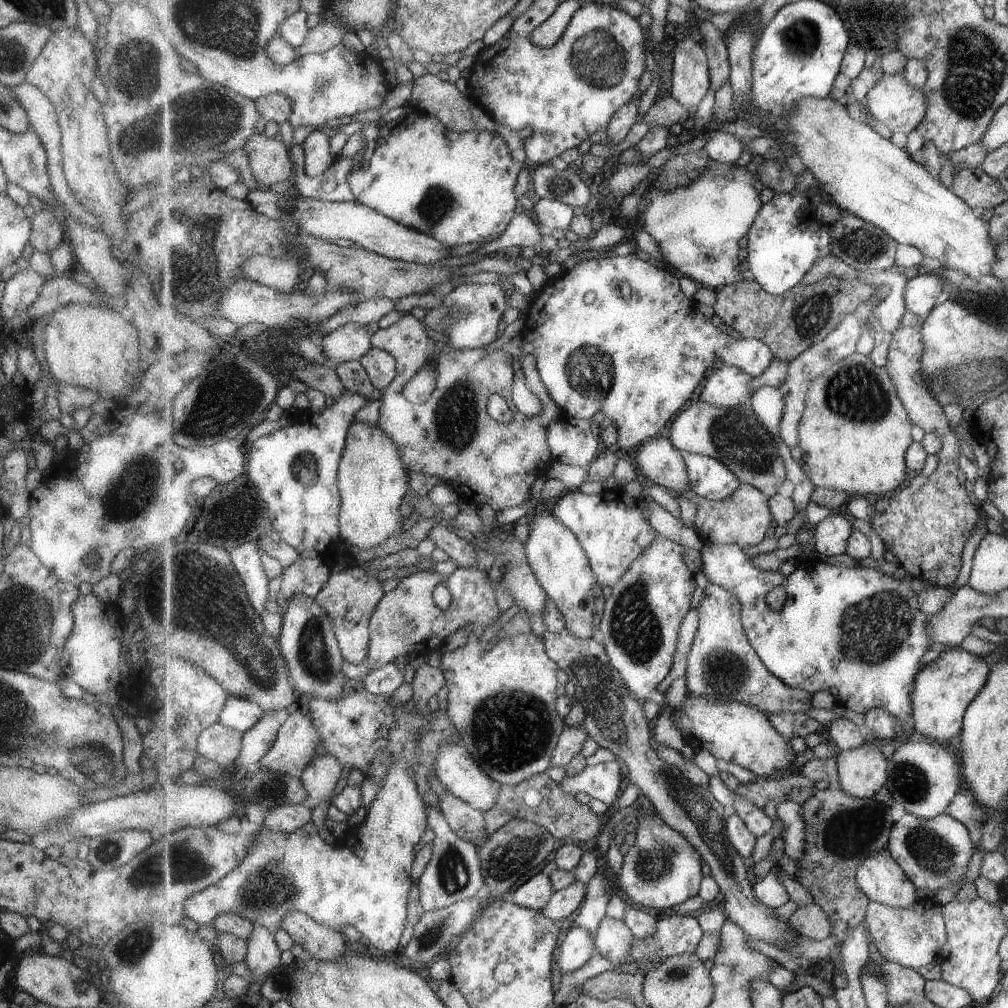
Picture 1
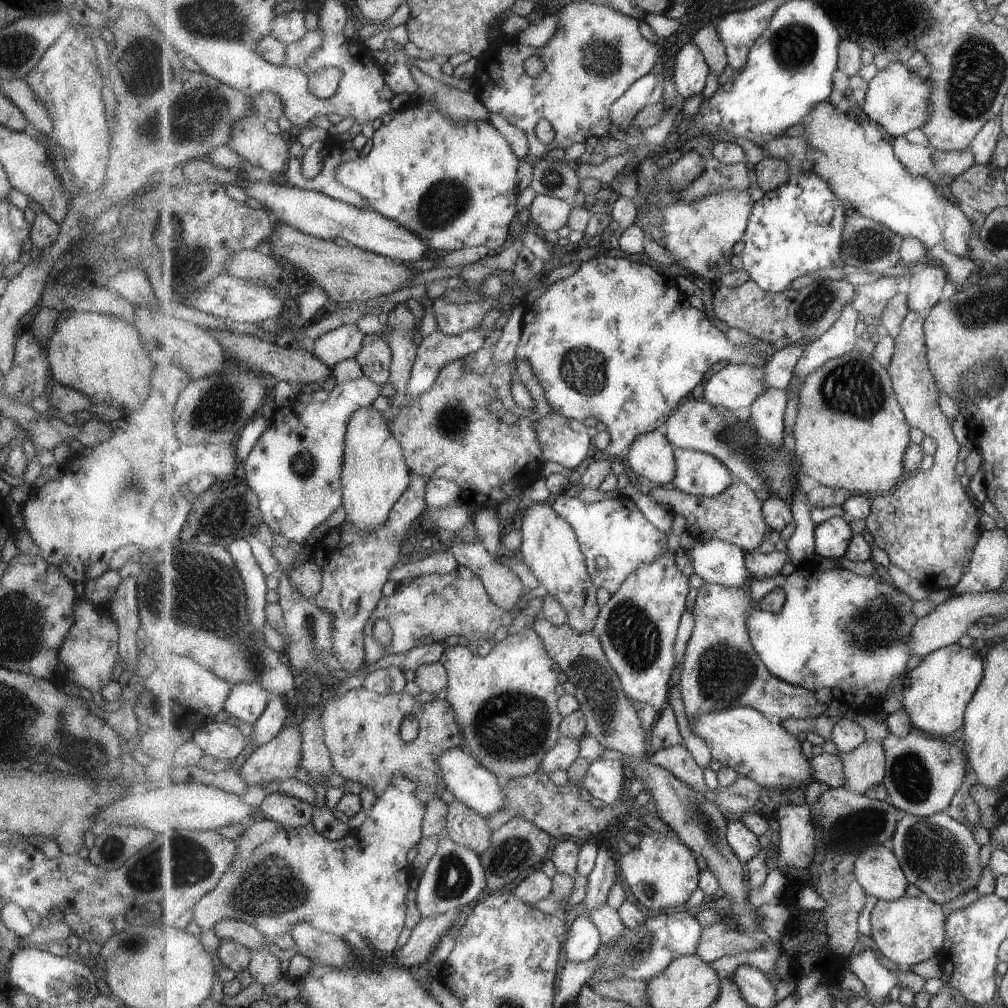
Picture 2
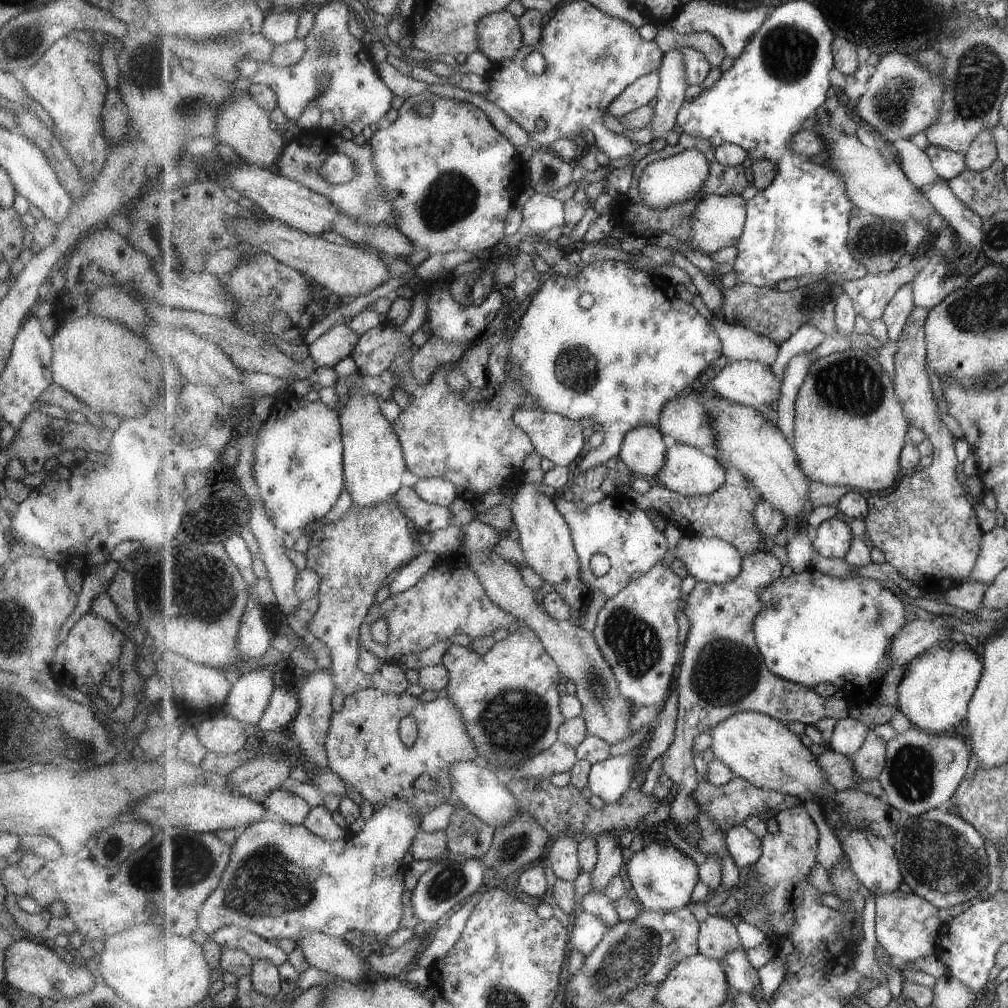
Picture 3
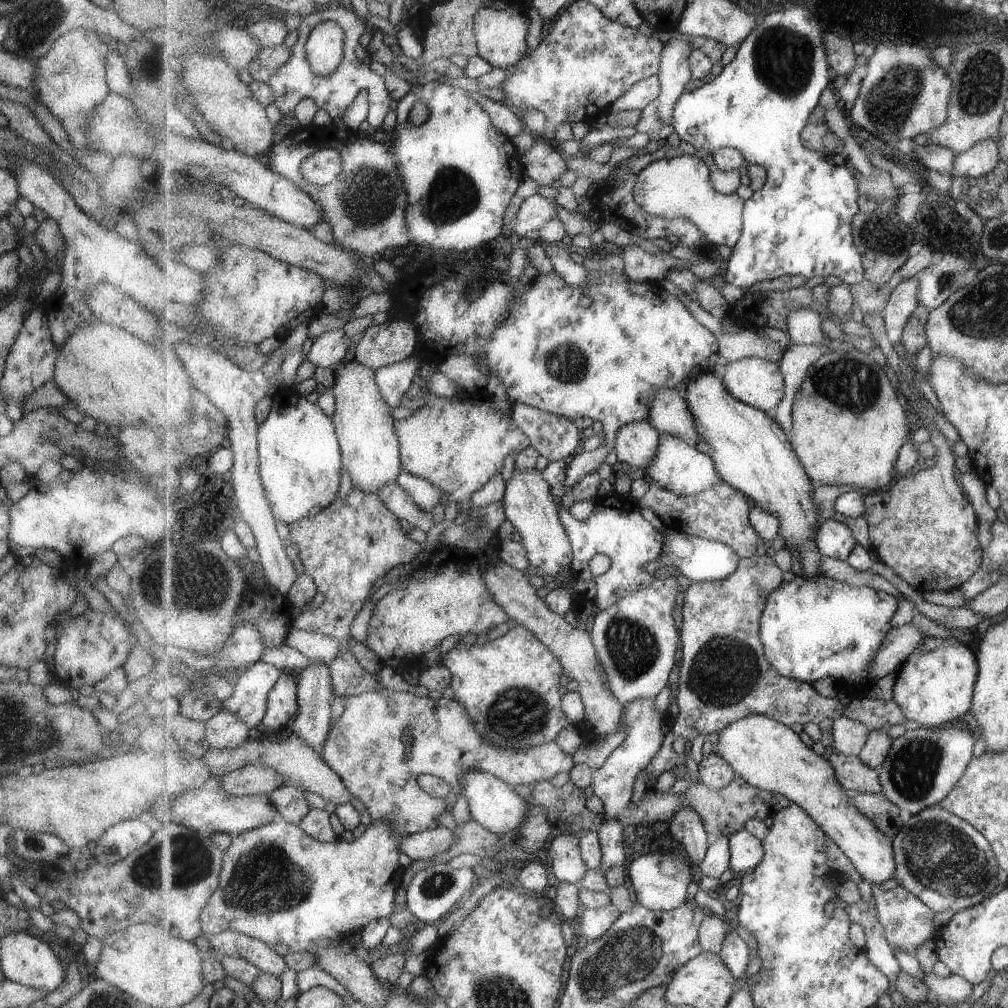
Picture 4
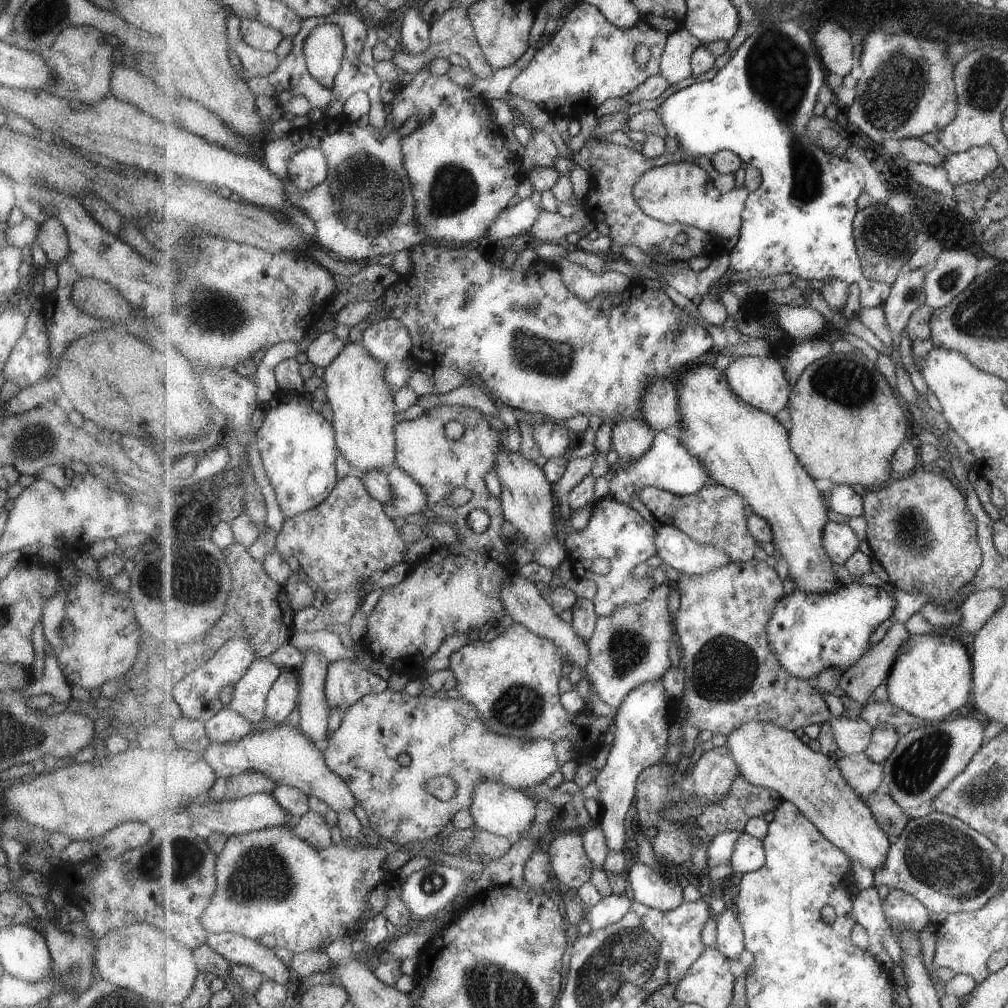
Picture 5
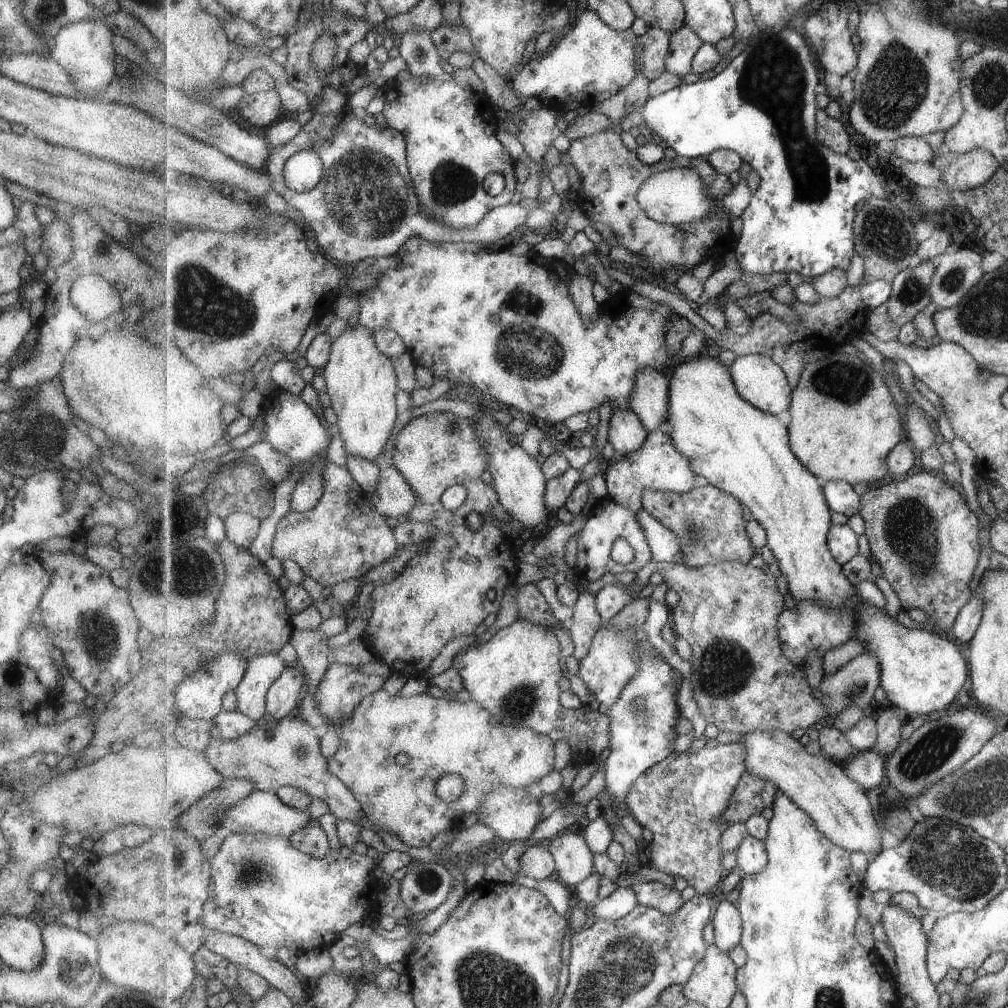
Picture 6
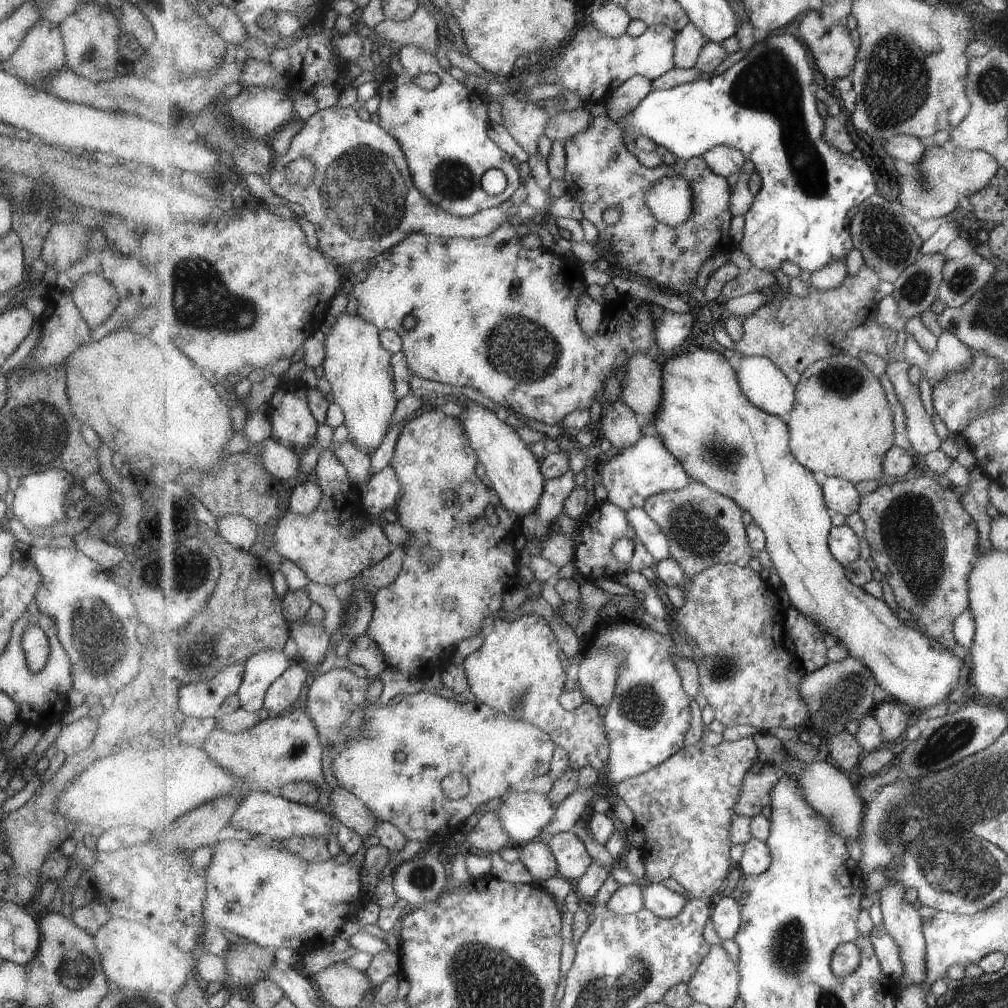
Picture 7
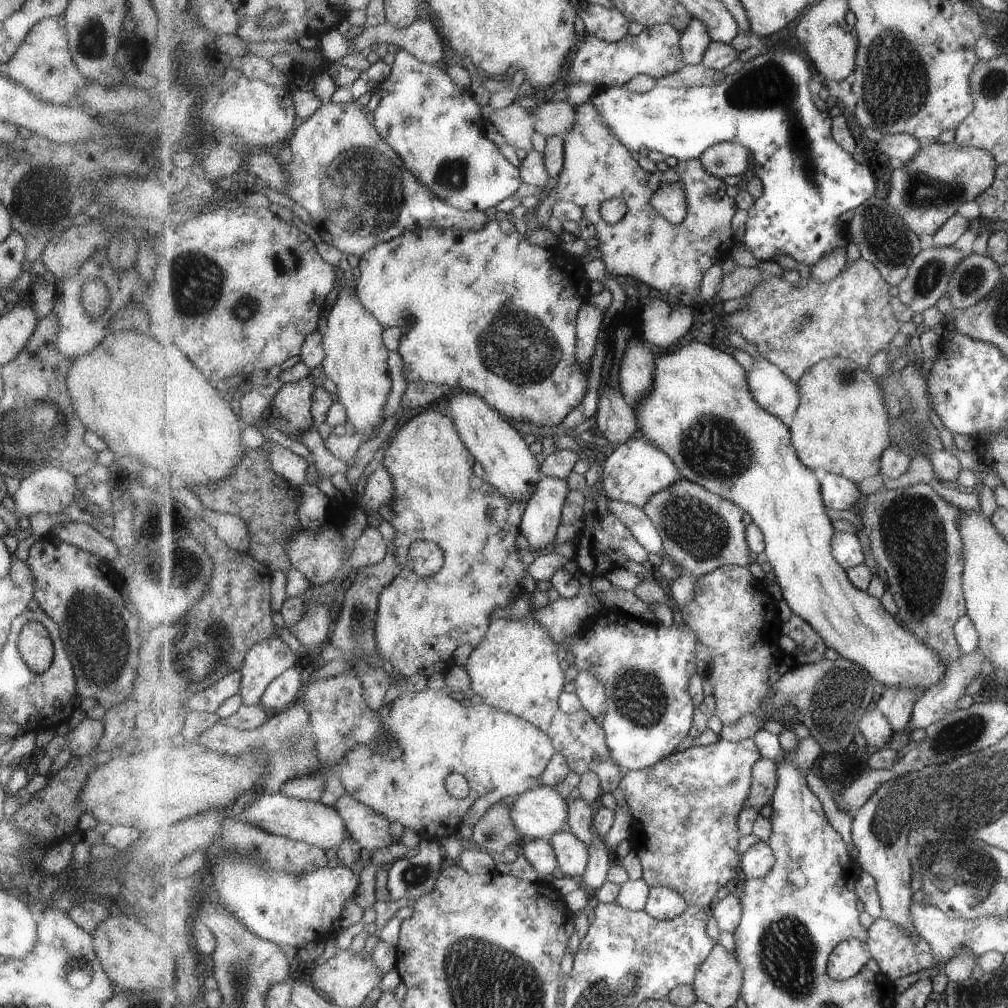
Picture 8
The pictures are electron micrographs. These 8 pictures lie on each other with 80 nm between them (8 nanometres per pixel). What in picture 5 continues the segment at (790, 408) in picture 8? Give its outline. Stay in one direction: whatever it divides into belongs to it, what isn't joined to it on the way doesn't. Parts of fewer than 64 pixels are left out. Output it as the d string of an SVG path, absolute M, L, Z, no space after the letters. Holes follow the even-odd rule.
M743 356L731 361L729 367L724 370L727 382L731 390L756 409L770 413L773 417L777 416L783 408L788 408L791 397L790 380L787 380L786 370L781 360L775 356Z

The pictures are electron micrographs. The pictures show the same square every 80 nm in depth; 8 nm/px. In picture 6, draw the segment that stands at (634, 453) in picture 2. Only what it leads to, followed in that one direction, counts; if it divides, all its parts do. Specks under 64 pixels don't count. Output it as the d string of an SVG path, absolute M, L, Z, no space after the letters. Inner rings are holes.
M613 409L608 440L615 448L617 457L625 457L643 448L648 430L637 413L631 409Z

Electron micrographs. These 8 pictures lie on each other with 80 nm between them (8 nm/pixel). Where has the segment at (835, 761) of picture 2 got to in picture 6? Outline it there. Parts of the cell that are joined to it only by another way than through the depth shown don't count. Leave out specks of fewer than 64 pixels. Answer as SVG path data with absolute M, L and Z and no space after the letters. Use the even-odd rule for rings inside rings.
M857 751L851 760L842 764L847 774L867 793L883 784L889 756L873 751Z

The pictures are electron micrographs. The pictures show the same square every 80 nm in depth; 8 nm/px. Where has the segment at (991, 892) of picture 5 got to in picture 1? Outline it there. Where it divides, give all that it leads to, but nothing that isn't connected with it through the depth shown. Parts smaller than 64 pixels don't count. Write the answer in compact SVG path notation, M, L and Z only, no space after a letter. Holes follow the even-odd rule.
M947 812L932 819L922 819L907 813L895 823L888 849L917 888L927 888L933 893L965 878L969 862L976 852L975 845L965 824Z

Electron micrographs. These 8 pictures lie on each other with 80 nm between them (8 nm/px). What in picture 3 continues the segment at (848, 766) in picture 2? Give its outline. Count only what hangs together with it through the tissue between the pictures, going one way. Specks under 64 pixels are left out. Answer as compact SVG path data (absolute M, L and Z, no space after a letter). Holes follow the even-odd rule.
M871 731L861 750L851 760L862 778L875 779L879 777L886 766L887 754L888 742Z

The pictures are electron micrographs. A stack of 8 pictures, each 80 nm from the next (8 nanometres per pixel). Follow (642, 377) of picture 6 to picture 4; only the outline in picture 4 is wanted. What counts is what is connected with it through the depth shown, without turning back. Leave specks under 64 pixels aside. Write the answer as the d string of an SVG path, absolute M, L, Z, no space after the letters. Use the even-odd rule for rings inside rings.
M659 390L648 422L651 422L659 433L668 434L671 438L682 438L691 445L696 446L702 440L702 430L697 426L689 400L679 390Z

